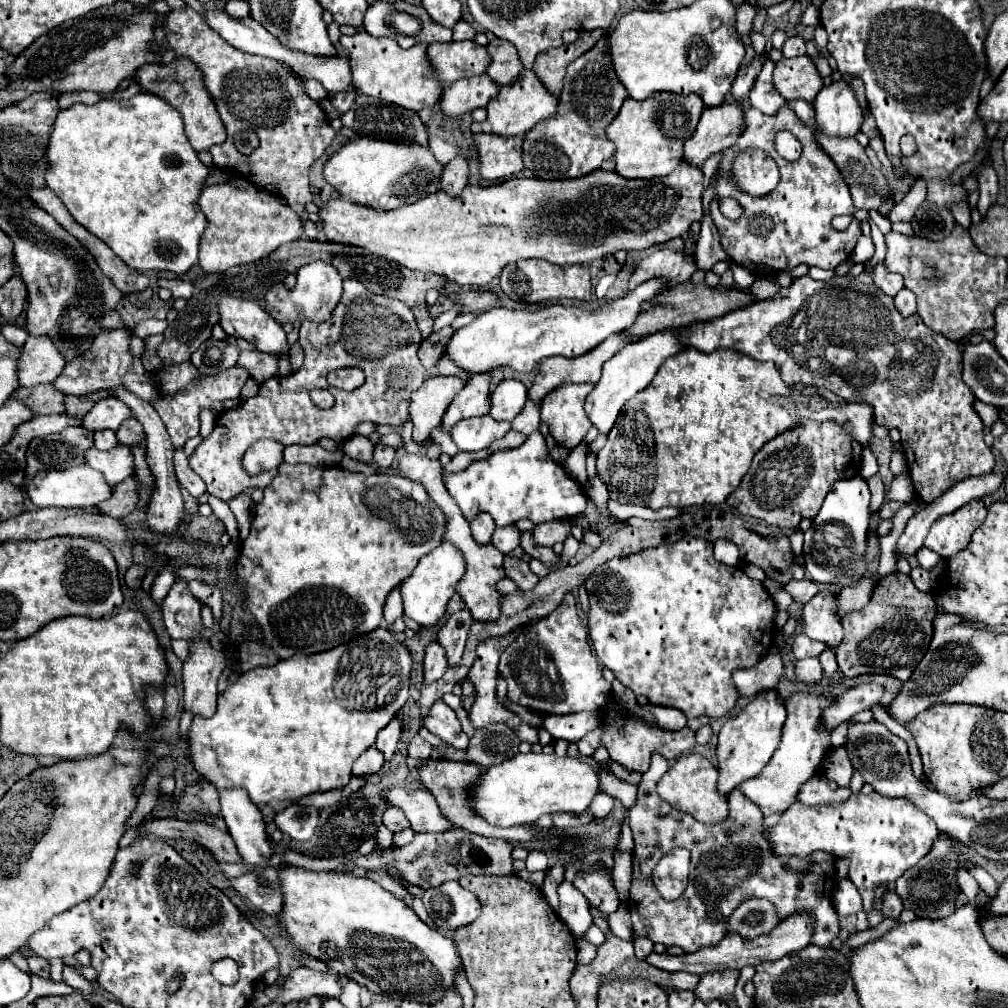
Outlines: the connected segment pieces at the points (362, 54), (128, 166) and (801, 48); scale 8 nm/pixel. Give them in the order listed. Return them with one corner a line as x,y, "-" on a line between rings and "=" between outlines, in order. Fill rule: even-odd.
358,31
352,37
342,35
340,45
350,57
354,89
358,89
360,93
384,99
388,103
400,105
410,111
420,111
424,107
432,109
440,101
444,85
436,79
436,71
426,55
428,49
426,43
410,49
402,49
394,39
386,39
386,37
378,39
368,35
366,31
=
140,91
130,99
102,99
94,105
76,103
60,111
48,145
48,163
48,187
62,197
70,215
102,239
128,267
142,273
168,269
180,275
196,265
198,243
208,227
198,197
211,168
198,159
188,143
182,115
164,99
=
790,37
790,39
784,43
782,53
784,53
784,57
798,57
798,55
806,55
804,39
802,39
802,37

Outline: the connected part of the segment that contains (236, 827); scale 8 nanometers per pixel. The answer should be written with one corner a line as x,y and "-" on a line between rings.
224,789
220,791
220,805
222,805
222,815
224,815
224,821
228,825
228,833
232,835
236,847
238,847
238,853
242,857
242,863
250,865
252,867
252,873
258,877
258,881
262,879
258,873
262,873
264,869
272,867
270,863
270,857
274,855
274,849
272,845
268,843
268,835
266,835
266,825
264,825
264,819
262,819
262,813
258,811
258,807
250,801
248,793
244,789

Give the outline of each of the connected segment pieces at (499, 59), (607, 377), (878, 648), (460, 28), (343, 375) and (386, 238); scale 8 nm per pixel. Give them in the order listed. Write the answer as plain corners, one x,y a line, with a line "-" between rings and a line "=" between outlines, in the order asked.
494,39
488,43
486,49
492,55
492,63
486,73
498,85
512,83
512,79
516,79
520,75
520,71
524,71
522,63
518,59
518,51
516,51
516,47
512,47
512,43
508,43
504,39
=
664,329
664,331
658,331
654,335
642,337
634,343
626,345
612,359
608,359
604,363
602,377
600,377
598,385
592,389
592,393
586,399
586,415
592,421
592,425
598,429
598,433
606,435
612,429
612,425
614,425
620,409
624,407
624,403
628,399
632,399
638,391
642,391
650,383
650,379
654,379
658,367
668,357
672,357
680,351
682,351
682,345
678,341
678,333
674,329
=
896,571
878,579
870,603
862,611
852,611
842,619
844,639
834,651
840,671
844,677
884,673
908,681
932,641
934,615
934,595
918,591
910,575
=
458,21
452,31
454,31
454,39
456,39
456,41
474,39
474,35
476,35
476,29
474,29
470,23
466,23
466,21
=
342,367
328,373
328,383
332,387
352,391
364,383
364,371
360,371
358,367
=
680,163
672,175
660,179
624,179
616,171
592,171
578,179
526,179
514,177
490,187
468,185
462,195
450,197
444,191
428,195
412,205
404,205
392,211
372,211
370,207
358,207
344,199
332,199
320,211
322,231
328,241
358,245
378,257
392,259
412,271
424,271
442,275
460,285
484,287
500,275
502,267
520,259
546,259
554,265
588,265
594,259
612,255
620,249
640,251
656,243
666,243
690,231
694,221
702,221
702,167

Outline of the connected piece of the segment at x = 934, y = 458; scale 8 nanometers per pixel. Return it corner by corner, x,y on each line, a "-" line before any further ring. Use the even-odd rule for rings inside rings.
872,229
872,241
876,253
862,275
832,277
830,281
814,281
804,275
794,279
790,289
780,289
772,299
756,301
714,321
684,327
680,341
684,347
696,347
706,353
736,349
752,359
772,361
788,385
802,381
804,385
828,389
846,403
862,401
872,405
878,425
900,431
916,495
928,505
954,483
978,473
992,473
994,453
984,443
984,423
972,409
974,395
962,381
962,353
958,343
934,333
918,315
902,317
894,307
894,299
874,285
871,268
885,259
885,236
878,229
-
856,359
858,369
846,369

